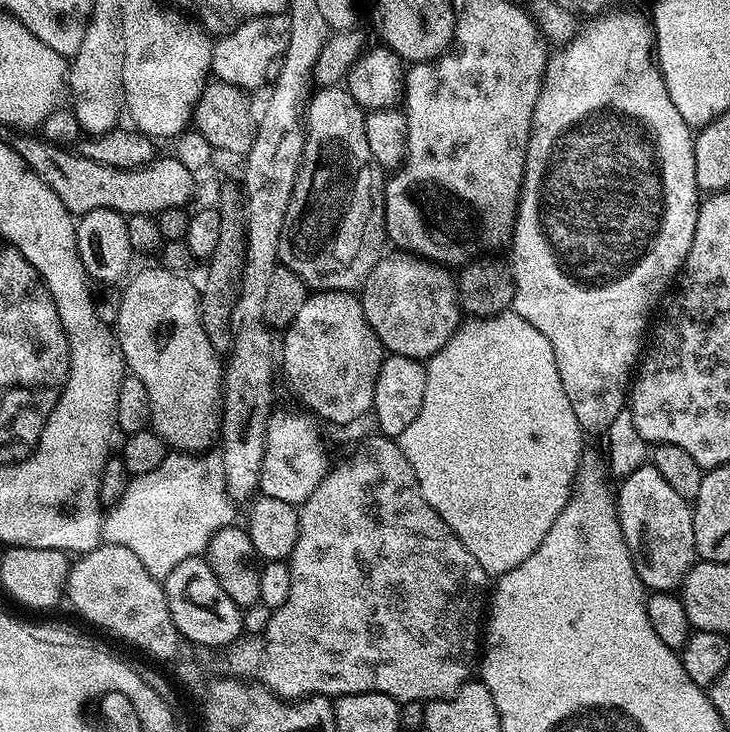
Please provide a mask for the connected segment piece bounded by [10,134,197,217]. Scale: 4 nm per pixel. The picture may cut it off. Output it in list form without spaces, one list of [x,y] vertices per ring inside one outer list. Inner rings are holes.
[[[36,134],[13,136],[16,137],[11,137],[10,143],[22,162],[26,162],[26,166],[34,170],[34,174],[54,190],[54,194],[58,194],[62,206],[73,214],[109,208],[124,213],[125,217],[152,216],[162,210],[191,205],[192,195],[196,192],[197,177],[171,154],[161,155],[141,168],[115,168],[102,166],[102,162],[94,162],[80,155],[79,151],[49,144]]]

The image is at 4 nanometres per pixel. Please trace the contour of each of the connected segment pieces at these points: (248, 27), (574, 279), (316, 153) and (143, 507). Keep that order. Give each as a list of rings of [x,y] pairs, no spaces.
[[[287,14],[245,20],[242,26],[238,26],[233,32],[227,32],[213,43],[211,75],[217,80],[245,90],[260,88],[264,84],[264,79],[266,84],[274,65],[283,57],[289,42],[290,18]]]
[[[608,10],[603,14],[593,15],[589,19],[592,21],[585,28],[583,25],[567,44],[557,47],[555,49],[556,53],[553,51],[548,57],[547,64],[544,65],[544,76],[540,82],[540,93],[538,94],[538,100],[532,114],[528,145],[524,150],[524,176],[520,179],[520,196],[516,202],[516,220],[512,223],[512,238],[510,241],[510,249],[512,248],[510,267],[512,270],[512,281],[514,282],[514,298],[512,299],[511,311],[518,313],[522,318],[526,318],[526,322],[530,322],[530,326],[534,326],[534,330],[540,331],[546,337],[546,342],[550,342],[550,346],[554,350],[554,362],[558,362],[558,374],[562,378],[562,390],[566,390],[566,398],[570,398],[570,406],[574,406],[574,418],[578,418],[581,433],[584,434],[588,434],[588,432],[607,433],[611,423],[619,416],[619,412],[626,408],[626,397],[630,392],[630,377],[633,375],[638,361],[641,359],[642,345],[646,340],[646,329],[649,327],[648,315],[651,314],[652,307],[656,303],[658,303],[657,305],[661,303],[660,295],[667,290],[668,283],[671,280],[673,283],[679,277],[680,270],[684,266],[686,254],[690,254],[690,242],[694,242],[694,226],[698,222],[698,210],[700,209],[702,199],[702,193],[696,187],[696,175],[694,174],[694,150],[692,149],[694,132],[682,118],[682,114],[678,114],[678,106],[674,106],[674,102],[670,102],[670,94],[666,90],[664,75],[661,74],[660,66],[656,63],[656,29],[653,21],[649,17],[647,20],[646,17],[639,16],[636,12],[612,11]]]
[[[320,86],[311,93],[304,114],[304,153],[290,194],[290,206],[280,235],[279,263],[294,270],[309,289],[352,292],[364,287],[370,270],[385,255],[388,231],[384,221],[385,173],[366,143],[365,109],[344,86]]]
[[[170,452],[157,469],[129,481],[126,493],[105,513],[101,521],[101,539],[107,544],[124,546],[131,550],[142,562],[143,568],[162,582],[180,562],[192,556],[203,555],[207,551],[210,538],[218,530],[233,523],[233,508],[233,501],[226,490],[225,466],[217,453],[192,455]]]

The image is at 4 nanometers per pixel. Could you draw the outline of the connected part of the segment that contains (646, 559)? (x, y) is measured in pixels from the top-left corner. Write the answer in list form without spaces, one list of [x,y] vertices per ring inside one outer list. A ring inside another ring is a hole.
[[[645,462],[619,481],[616,509],[638,578],[645,589],[675,593],[698,560],[691,503],[684,500],[662,474],[658,474],[651,462]]]

